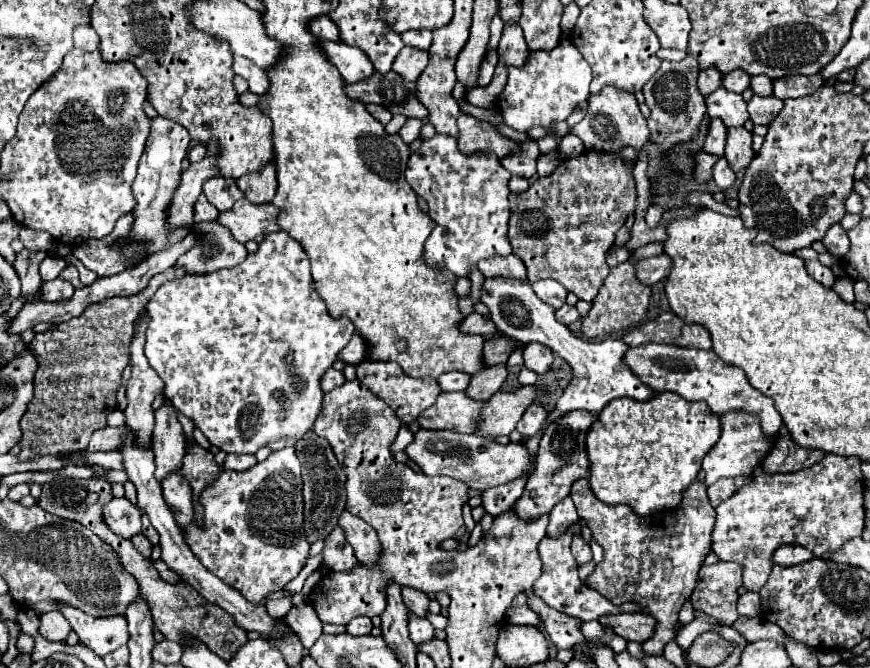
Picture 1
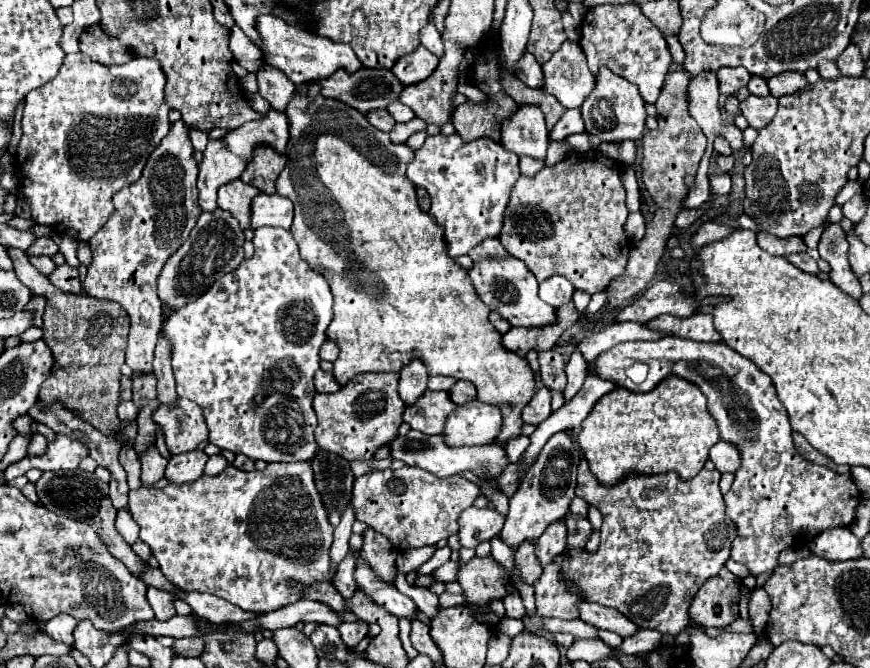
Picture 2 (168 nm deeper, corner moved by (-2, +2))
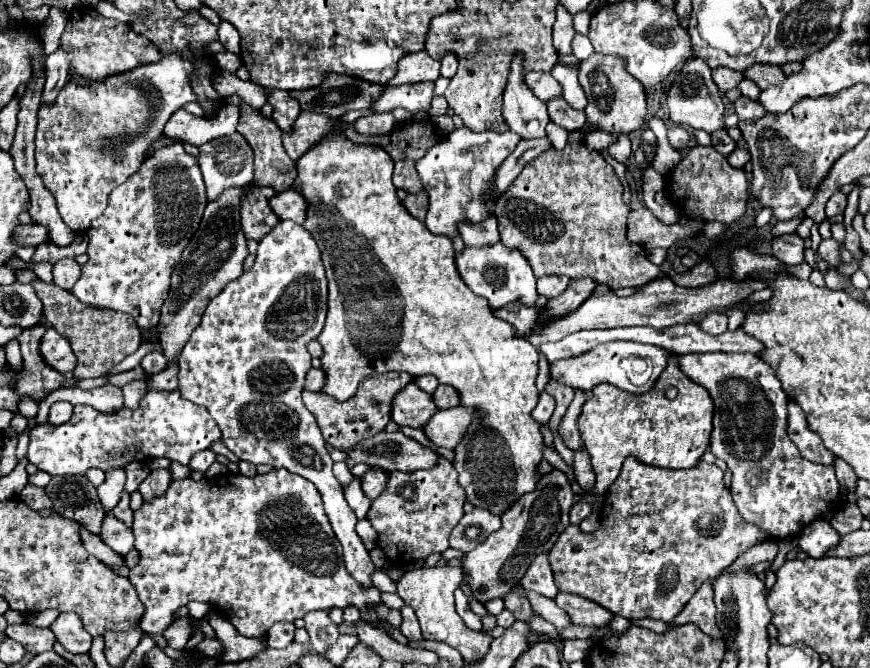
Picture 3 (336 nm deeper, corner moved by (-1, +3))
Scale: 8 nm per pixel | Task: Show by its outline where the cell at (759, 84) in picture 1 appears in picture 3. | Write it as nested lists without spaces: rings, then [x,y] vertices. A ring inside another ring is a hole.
[[[744,78],[742,82],[740,82],[740,92],[742,92],[742,96],[746,96],[746,98],[752,98],[752,100],[758,100],[758,96],[760,96],[760,88],[752,82],[752,80],[748,80],[748,78]]]

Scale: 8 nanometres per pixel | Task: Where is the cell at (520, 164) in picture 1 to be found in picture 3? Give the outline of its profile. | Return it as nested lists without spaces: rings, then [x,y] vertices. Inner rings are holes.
[[[514,52],[510,64],[510,78],[504,92],[502,116],[510,132],[520,134],[524,140],[546,136],[544,128],[550,122],[546,104],[534,96],[524,82],[524,54]]]

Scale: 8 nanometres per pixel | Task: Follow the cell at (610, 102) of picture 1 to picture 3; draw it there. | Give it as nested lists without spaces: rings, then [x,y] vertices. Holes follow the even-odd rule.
[[[592,54],[584,62],[580,62],[578,80],[590,102],[584,108],[586,124],[580,130],[574,130],[568,134],[568,144],[580,142],[588,130],[588,124],[592,124],[600,132],[616,134],[616,136],[620,134],[628,136],[632,132],[638,132],[644,126],[644,120],[646,120],[644,86],[634,76],[628,76],[628,72],[624,72],[624,60],[616,60],[616,56]]]

